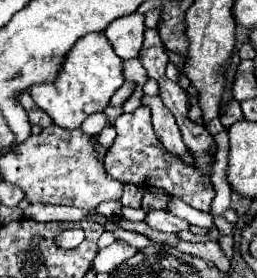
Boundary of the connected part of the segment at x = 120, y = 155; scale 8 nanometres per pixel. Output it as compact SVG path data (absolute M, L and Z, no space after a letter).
M142 105L134 113L122 113L114 121L114 127L118 131L118 137L114 145L108 149L108 155L104 159L104 167L114 179L122 183L136 183L142 187L148 185L160 187L166 189L170 195L180 197L194 209L210 211L210 203L214 199L214 187L210 185L210 181L204 181L204 177L200 177L200 171L196 167L188 167L178 157L164 151L152 129L152 117L148 107Z

